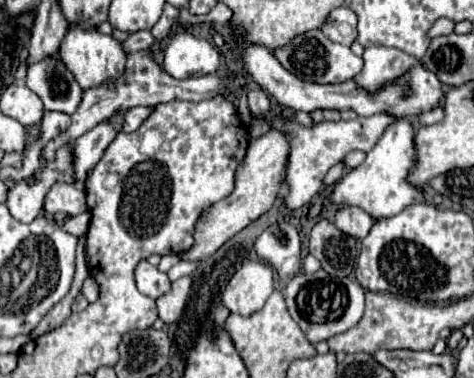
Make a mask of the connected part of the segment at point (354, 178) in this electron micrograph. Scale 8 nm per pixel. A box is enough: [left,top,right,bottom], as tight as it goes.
[331,117,425,219]

